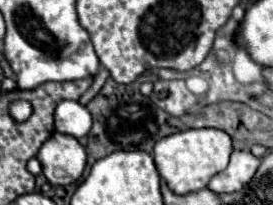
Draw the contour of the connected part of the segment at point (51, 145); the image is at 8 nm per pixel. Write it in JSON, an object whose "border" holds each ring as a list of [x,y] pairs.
{"border":[[[53,133],[49,141],[39,149],[37,159],[43,165],[43,175],[51,185],[71,185],[85,169],[87,155],[83,145],[69,135]]]}

